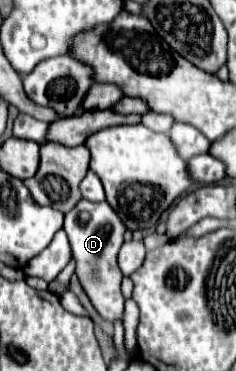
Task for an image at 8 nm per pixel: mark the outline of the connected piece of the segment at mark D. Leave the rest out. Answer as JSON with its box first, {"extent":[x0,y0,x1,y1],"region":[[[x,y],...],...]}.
{"extent":[64,199,126,321],"region":[[[80,199],[76,207],[66,213],[64,231],[68,233],[72,255],[76,259],[76,275],[86,295],[90,297],[92,305],[104,319],[108,321],[120,319],[124,311],[124,297],[120,293],[120,283],[124,275],[116,263],[116,255],[124,243],[126,225],[120,221],[118,213],[106,201],[92,203],[92,201]]]}

